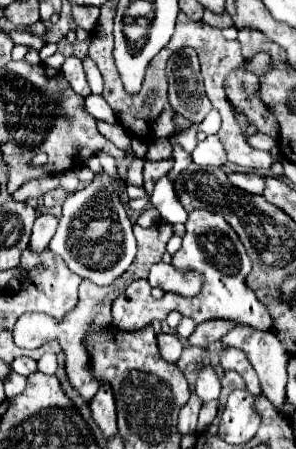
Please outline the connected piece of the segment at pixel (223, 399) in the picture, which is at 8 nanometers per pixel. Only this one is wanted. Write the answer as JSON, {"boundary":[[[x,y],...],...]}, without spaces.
{"boundary":[[[227,371],[225,377],[223,377],[223,381],[221,381],[221,385],[223,385],[223,387],[221,387],[221,395],[219,395],[219,413],[221,413],[221,409],[225,407],[229,393],[231,393],[233,389],[243,389],[245,381],[243,381],[235,371]]]}

